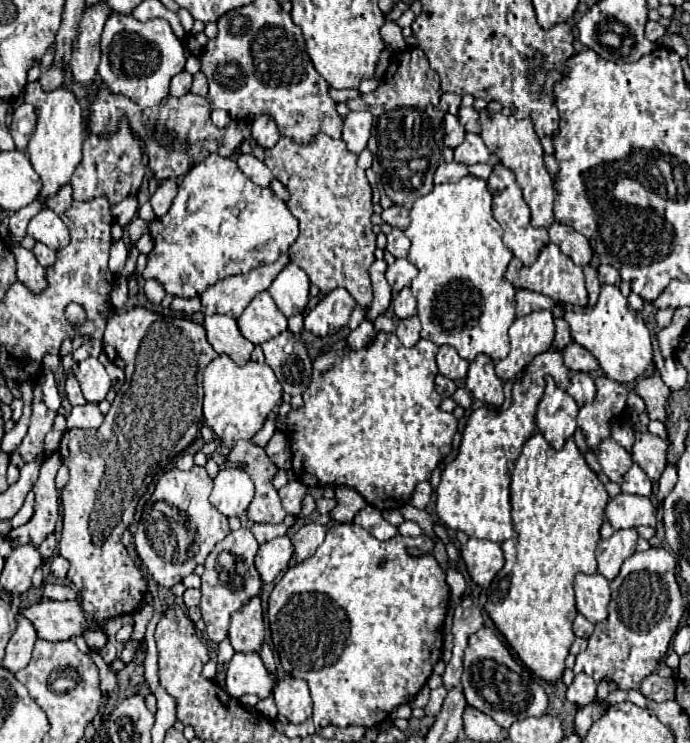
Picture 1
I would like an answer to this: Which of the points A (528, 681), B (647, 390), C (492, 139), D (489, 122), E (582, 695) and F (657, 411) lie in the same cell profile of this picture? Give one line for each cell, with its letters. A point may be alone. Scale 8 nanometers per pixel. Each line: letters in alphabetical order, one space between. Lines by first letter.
A
B F
C D
E

